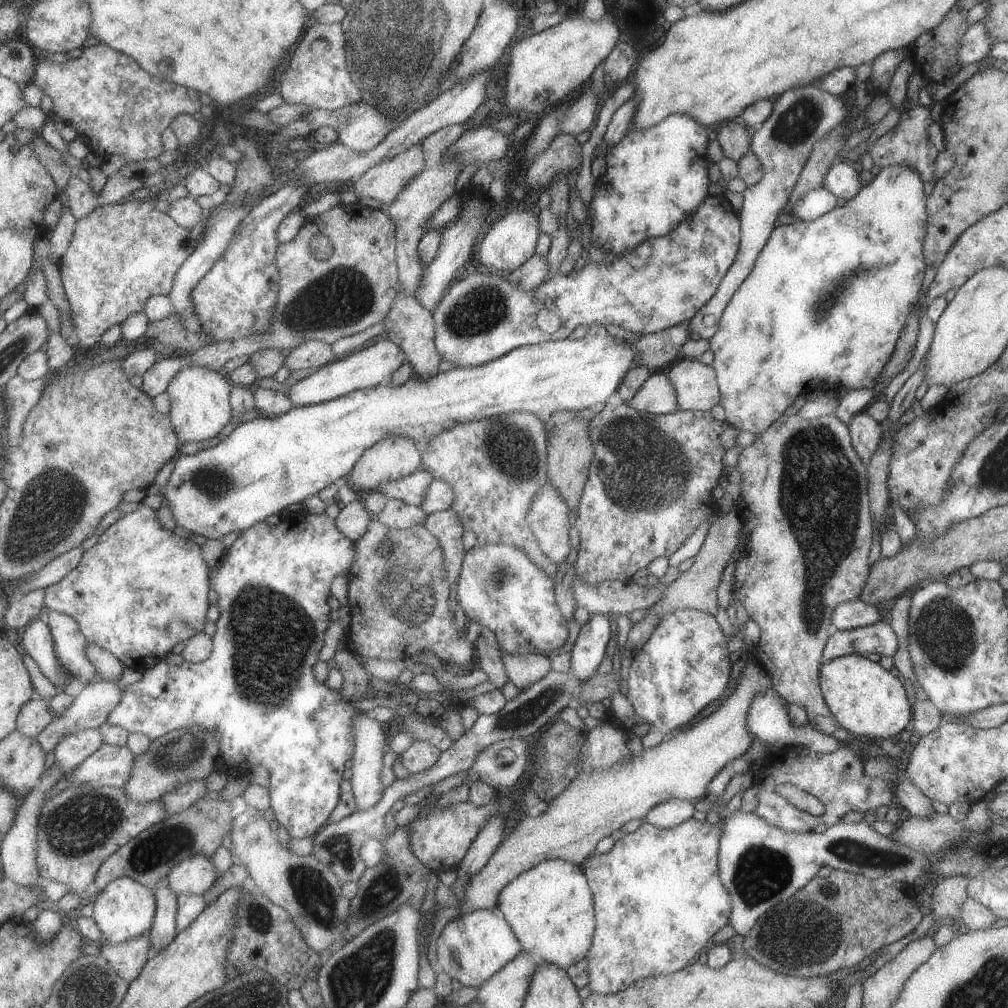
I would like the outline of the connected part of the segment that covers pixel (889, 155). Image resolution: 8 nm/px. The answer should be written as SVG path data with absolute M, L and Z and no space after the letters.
M920 104L915 108L901 111L898 125L877 138L868 147L872 162L880 169L886 166L907 166L913 172L917 172L917 176L921 178L922 183L927 182L934 185L937 180L935 158L937 158L939 152L937 152L927 134L927 126L931 122L930 108L924 108Z

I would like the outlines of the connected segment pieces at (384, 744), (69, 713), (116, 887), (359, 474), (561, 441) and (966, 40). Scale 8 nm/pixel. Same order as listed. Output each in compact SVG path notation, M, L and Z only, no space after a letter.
M370 712L359 714L353 724L355 732L355 754L353 757L351 784L355 800L354 812L361 810L371 810L381 798L386 787L381 784L381 770L383 770L383 756L387 751L390 740L386 730L383 730L383 723L373 719Z
M101 679L98 682L88 684L75 699L71 700L68 709L62 715L57 716L37 737L45 753L49 754L49 752L55 751L61 739L73 734L73 732L81 732L81 730L89 728L99 729L107 723L111 713L121 704L123 692L125 692L125 685L117 684L117 682Z
M121 877L99 892L96 898L94 918L105 936L108 944L123 944L145 936L151 932L155 924L158 900L156 894L151 894L150 887L133 880L130 877Z
M389 436L363 454L349 476L349 481L358 491L358 495L363 496L366 493L379 491L382 482L407 478L423 468L422 452L418 444L415 444L415 440L405 438L405 436Z
M591 404L591 408L585 410L565 410L565 412L555 412L546 419L550 447L548 448L549 481L555 484L559 494L565 498L569 508L578 508L580 500L585 492L587 481L594 458L593 444L591 444L591 418L603 408L604 404Z
M975 21L961 36L961 44L957 48L957 62L961 65L979 62L989 54L991 46L993 44L989 42L987 28L983 26L983 22Z

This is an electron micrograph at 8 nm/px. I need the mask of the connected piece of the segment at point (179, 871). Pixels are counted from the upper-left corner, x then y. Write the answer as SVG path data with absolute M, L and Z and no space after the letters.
M197 854L175 867L166 877L165 883L169 884L169 888L178 897L181 894L205 894L215 884L218 876L211 856Z

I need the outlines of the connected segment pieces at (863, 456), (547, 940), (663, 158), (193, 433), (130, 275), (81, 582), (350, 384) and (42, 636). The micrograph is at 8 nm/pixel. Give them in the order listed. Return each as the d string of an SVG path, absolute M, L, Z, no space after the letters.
M863 410L854 414L846 425L853 450L857 452L859 460L866 466L881 441L883 427Z
M549 859L507 884L497 906L510 921L524 951L567 969L583 960L594 940L593 889L581 865Z
M669 114L657 126L645 130L627 129L625 136L609 148L603 156L606 164L605 173L597 182L597 188L593 187L593 195L587 204L591 218L590 242L593 246L597 245L605 258L625 256L644 240L669 234L689 214L693 214L705 198L711 196L707 192L710 183L707 178L709 161L706 153L708 132L708 129L685 114Z
M189 366L175 374L167 393L170 397L170 415L173 426L178 433L181 444L193 442L199 444L203 440L219 437L221 430L227 426L235 415L231 404L234 384L223 372L211 370L205 366Z
M151 197L106 204L76 222L73 242L59 271L79 344L90 351L109 328L123 324L131 314L144 312L151 297L168 295L173 290L177 272L209 228L209 211L195 228L185 228L157 210L154 203Z
M140 502L134 512L121 516L85 551L81 564L73 572L47 587L45 604L49 610L73 616L89 642L113 652L126 667L145 671L171 654L179 642L205 630L211 606L211 570L201 550L200 540L181 538L173 530L167 530L157 511Z
M381 339L374 345L354 352L348 357L337 358L335 362L329 362L304 379L300 378L292 384L289 398L295 407L302 407L341 398L355 390L389 384L395 372L407 361L407 354L399 344L395 344L393 340Z
M33 620L23 630L22 642L26 652L33 658L42 674L57 688L57 692L64 691L69 684L71 674L63 668L57 652L55 652L55 639L50 624Z

